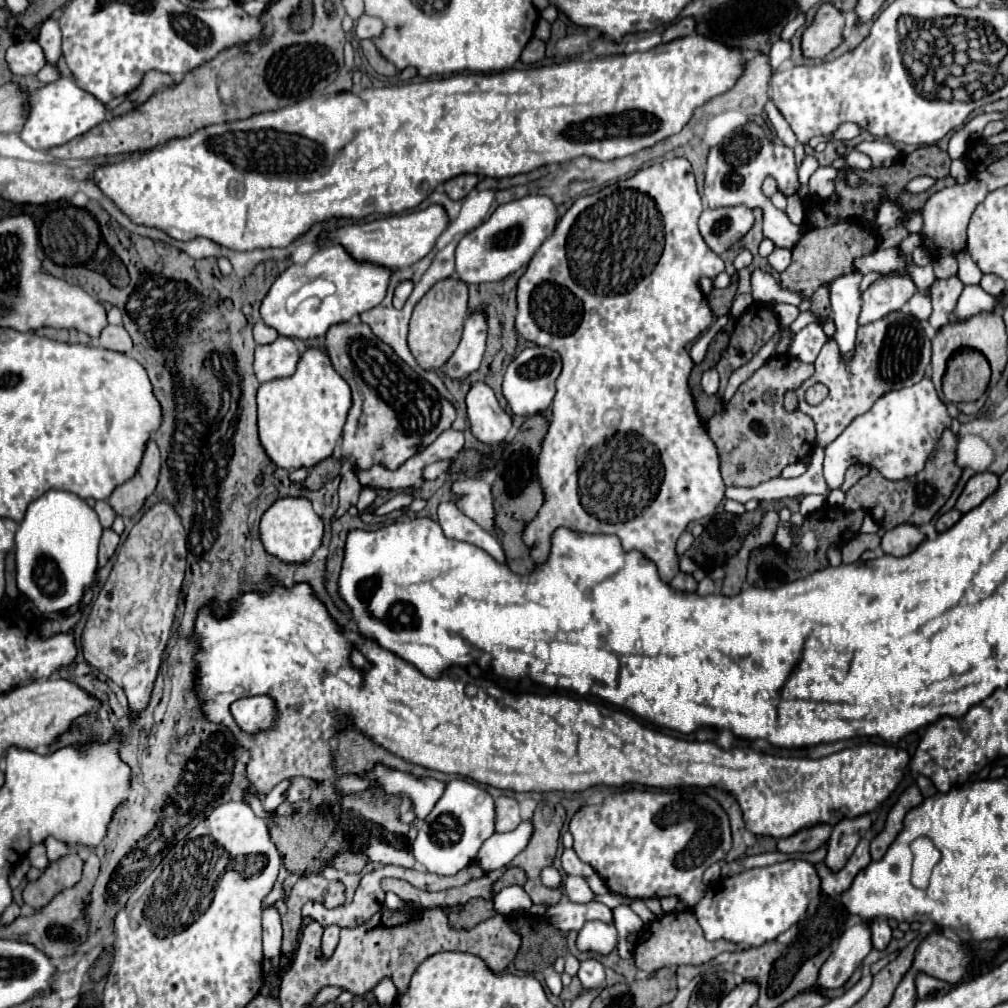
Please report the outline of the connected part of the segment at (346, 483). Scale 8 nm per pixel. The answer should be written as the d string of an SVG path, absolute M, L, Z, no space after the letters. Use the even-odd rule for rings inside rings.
M348 470L341 476L338 487L339 506L333 521L347 512L347 508L355 506L359 500L363 486L352 470Z

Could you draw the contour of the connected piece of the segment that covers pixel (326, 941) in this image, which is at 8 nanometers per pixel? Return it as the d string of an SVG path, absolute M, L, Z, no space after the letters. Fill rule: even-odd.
M327 926L321 938L321 952L323 958L331 958L335 952L335 946L339 942L339 926Z

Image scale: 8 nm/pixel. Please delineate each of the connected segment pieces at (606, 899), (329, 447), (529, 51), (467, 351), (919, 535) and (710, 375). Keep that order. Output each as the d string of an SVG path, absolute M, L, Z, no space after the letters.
M608 891L604 895L596 895L594 901L602 902L607 905L610 909L614 909L619 905L630 905L634 899L623 897L614 892Z
M309 348L301 354L291 378L271 380L259 386L259 440L269 460L285 470L307 468L333 456L343 434L347 414L353 406L349 384L335 372L323 350Z
M533 38L533 40L525 46L525 50L523 50L523 54L521 54L521 62L523 62L523 64L535 64L535 62L539 62L543 56L545 56L545 44L543 44L541 40Z
M483 314L469 316L465 320L463 338L453 356L445 364L445 376L463 382L473 370L477 370L485 352L485 338L487 338L485 316Z
M899 524L893 530L887 530L881 548L885 554L891 556L909 556L921 542L925 540L925 534L915 524Z
M711 368L703 374L701 386L703 386L705 394L717 394L717 390L719 390L719 372L717 372L717 368Z

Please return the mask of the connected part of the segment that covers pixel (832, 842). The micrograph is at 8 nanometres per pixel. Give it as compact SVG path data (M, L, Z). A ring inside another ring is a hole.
M863 814L853 820L845 818L833 826L833 832L829 838L829 850L827 850L827 858L825 858L825 866L831 872L839 872L847 864L857 842L861 840L863 828L871 828L869 814Z

